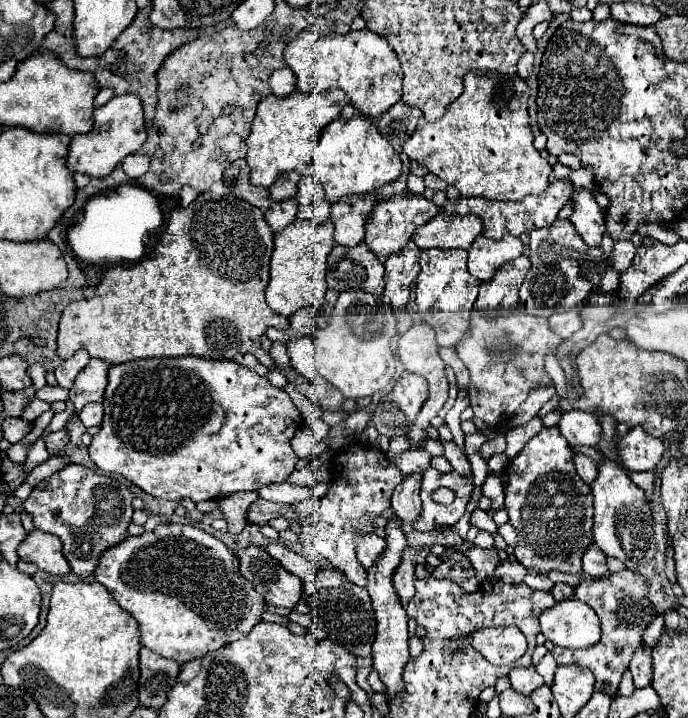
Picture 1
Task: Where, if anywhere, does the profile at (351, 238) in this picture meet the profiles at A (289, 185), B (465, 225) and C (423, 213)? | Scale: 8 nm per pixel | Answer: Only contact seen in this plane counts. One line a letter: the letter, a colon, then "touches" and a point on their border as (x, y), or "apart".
A: apart
B: apart
C: touches (367, 219)

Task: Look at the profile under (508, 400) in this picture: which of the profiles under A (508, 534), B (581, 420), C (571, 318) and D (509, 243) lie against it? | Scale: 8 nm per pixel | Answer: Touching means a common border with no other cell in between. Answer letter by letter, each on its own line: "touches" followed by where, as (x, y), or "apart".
A: apart
B: apart
C: touches (551, 328)
D: touches (502, 267)

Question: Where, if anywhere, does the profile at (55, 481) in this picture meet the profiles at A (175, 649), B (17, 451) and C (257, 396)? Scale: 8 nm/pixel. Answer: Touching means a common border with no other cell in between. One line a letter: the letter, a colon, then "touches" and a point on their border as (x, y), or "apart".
A: touches (106, 551)
B: apart
C: touches (110, 474)

